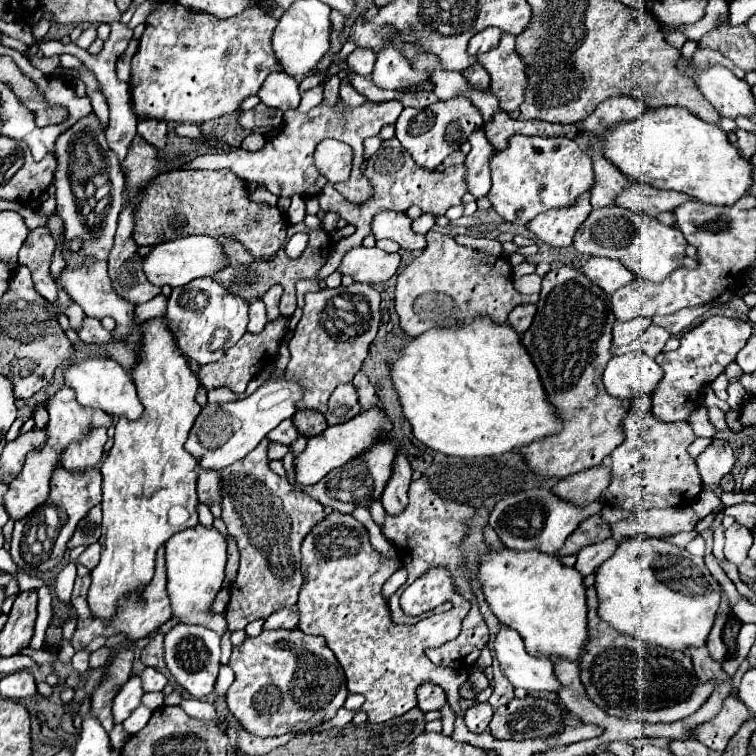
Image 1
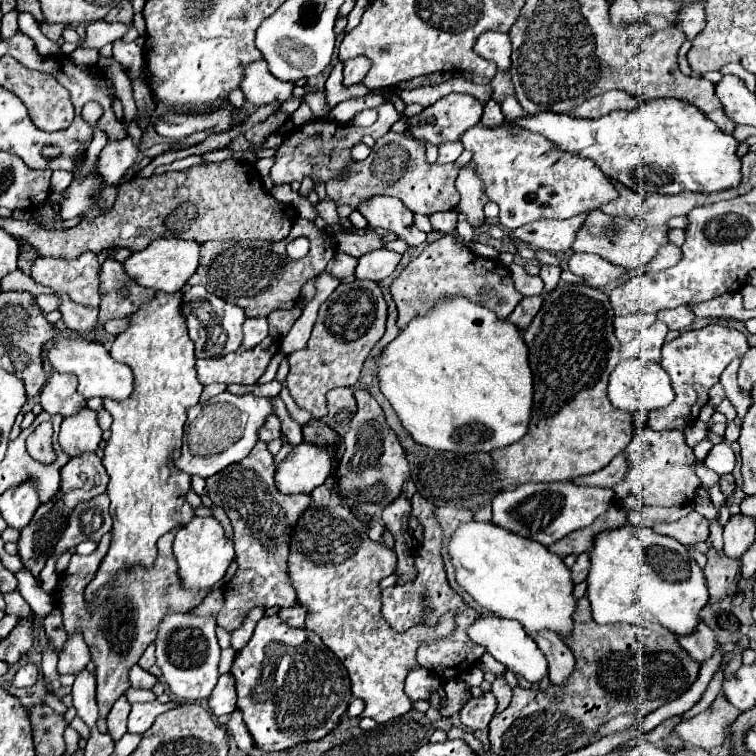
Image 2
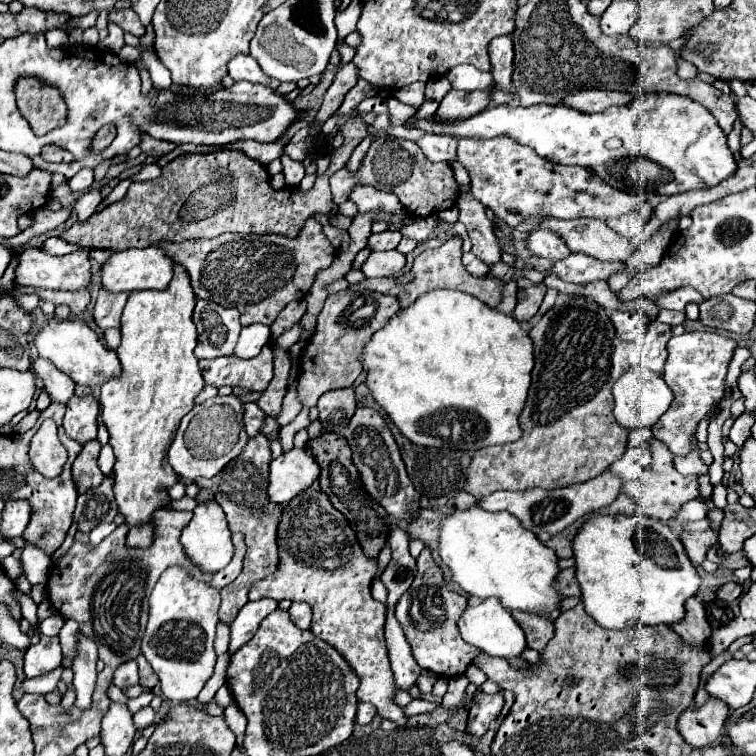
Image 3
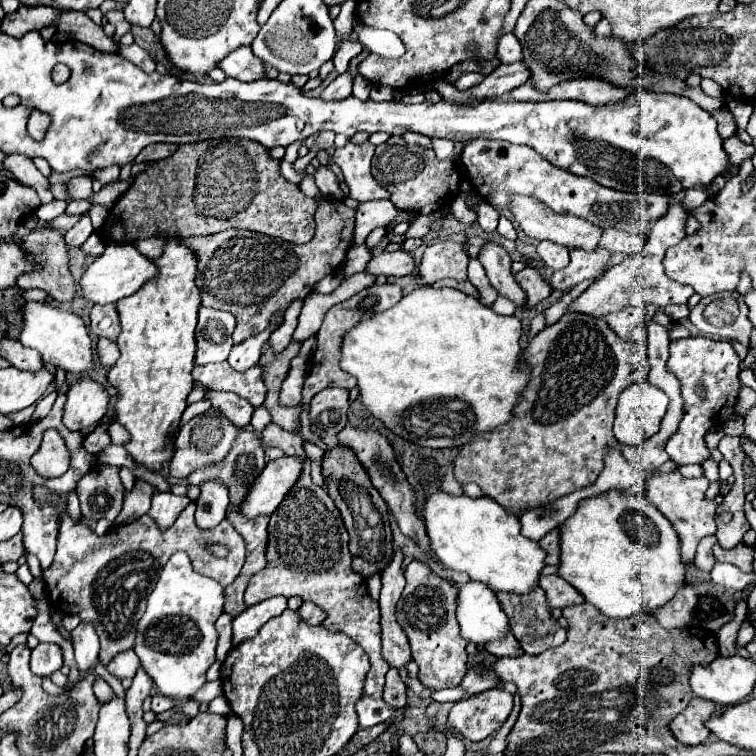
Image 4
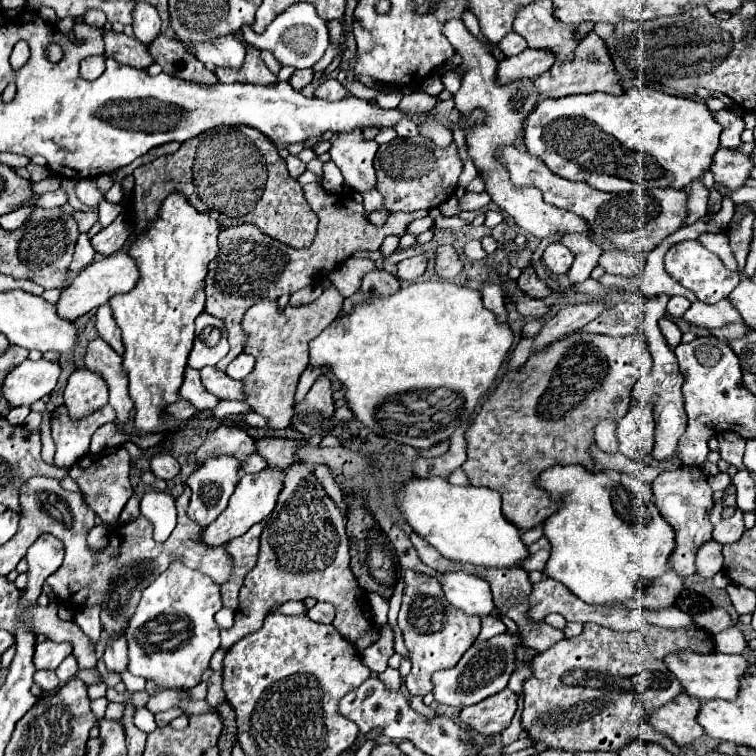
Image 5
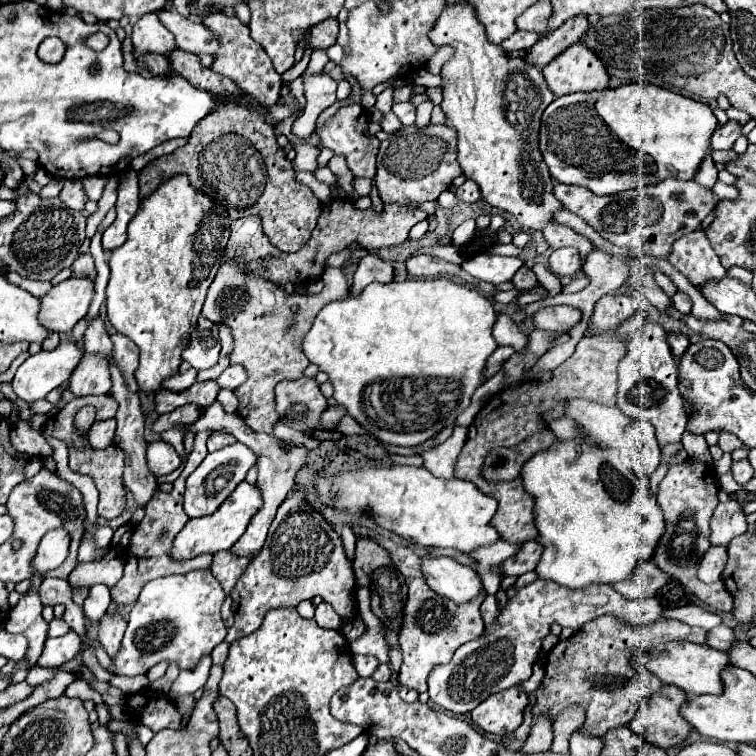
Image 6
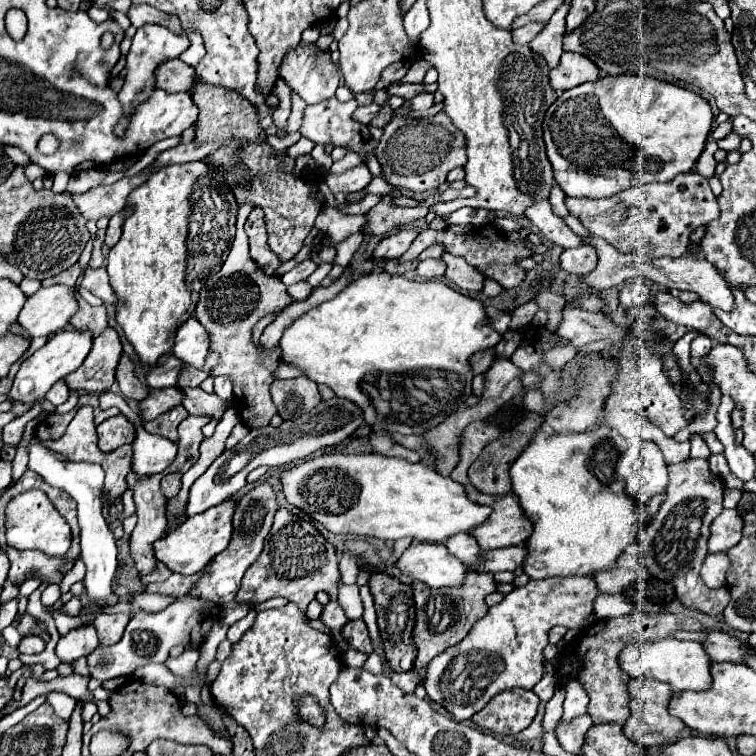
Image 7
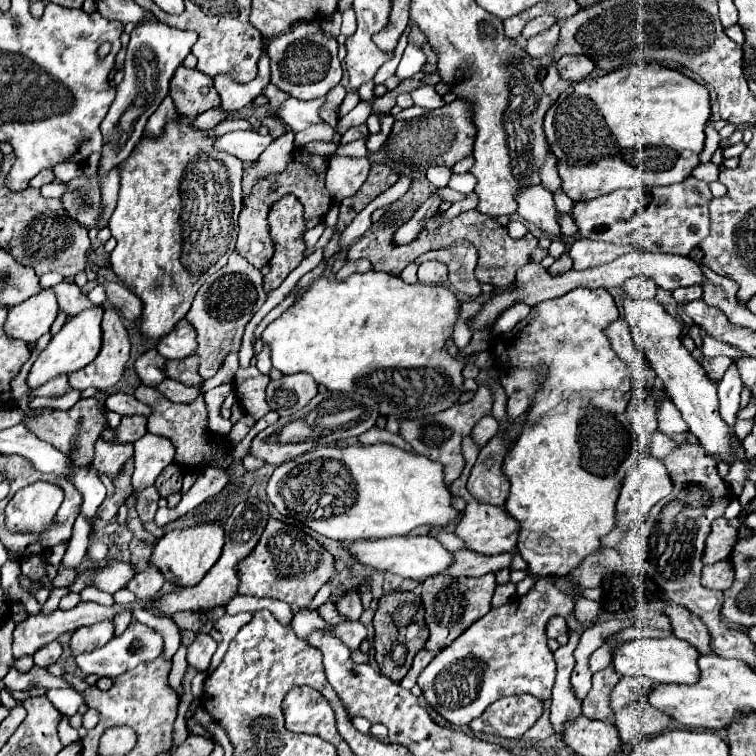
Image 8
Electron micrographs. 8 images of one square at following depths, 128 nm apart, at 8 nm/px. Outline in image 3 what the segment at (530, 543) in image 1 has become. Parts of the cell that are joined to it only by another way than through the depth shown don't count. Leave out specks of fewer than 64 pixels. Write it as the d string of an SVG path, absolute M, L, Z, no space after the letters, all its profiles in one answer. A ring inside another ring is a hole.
M606 470L600 476L596 476L594 480L588 480L584 484L572 484L572 486L558 488L558 490L532 488L532 490L524 490L524 492L496 492L496 494L478 498L476 502L484 510L492 510L492 512L506 510L506 512L514 514L522 522L524 528L532 530L540 538L540 542L546 542L554 534L562 532L566 526L576 522L578 518L582 518L590 512L598 512L602 508L606 508L608 504L612 504L616 500L616 496L620 494L622 486L624 486L624 482L616 474Z

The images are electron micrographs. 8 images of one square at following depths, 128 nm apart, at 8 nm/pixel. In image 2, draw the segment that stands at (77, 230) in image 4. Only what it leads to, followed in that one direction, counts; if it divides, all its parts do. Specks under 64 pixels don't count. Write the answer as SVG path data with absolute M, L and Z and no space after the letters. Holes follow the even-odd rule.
M130 136L122 142L108 142L98 156L96 176L104 186L118 186L122 174L126 174L126 170L134 166L138 152L140 150Z

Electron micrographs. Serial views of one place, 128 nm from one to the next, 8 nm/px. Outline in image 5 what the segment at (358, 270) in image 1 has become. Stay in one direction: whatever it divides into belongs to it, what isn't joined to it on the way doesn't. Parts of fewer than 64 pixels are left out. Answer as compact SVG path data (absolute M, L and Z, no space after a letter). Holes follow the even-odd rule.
M414 256L414 258L406 258L398 264L398 278L406 280L406 282L414 282L418 276L422 276L428 268L428 256Z

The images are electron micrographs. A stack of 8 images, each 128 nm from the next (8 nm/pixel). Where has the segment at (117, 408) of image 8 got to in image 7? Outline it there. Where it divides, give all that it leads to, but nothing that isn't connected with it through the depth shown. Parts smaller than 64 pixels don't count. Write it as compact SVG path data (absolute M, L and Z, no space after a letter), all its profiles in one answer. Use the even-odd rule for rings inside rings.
M164 388L164 390L150 390L150 396L140 402L140 414L142 420L154 420L160 414L168 412L170 408L178 406L182 402L182 392L176 388Z

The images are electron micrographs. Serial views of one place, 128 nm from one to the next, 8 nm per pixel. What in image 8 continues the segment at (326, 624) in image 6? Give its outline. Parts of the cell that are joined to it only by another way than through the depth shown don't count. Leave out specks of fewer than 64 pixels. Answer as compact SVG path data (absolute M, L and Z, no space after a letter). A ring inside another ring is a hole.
M350 592L350 594L346 594L344 598L340 598L340 602L336 604L336 608L338 608L340 614L348 616L348 620L358 620L360 614L364 612L358 592Z

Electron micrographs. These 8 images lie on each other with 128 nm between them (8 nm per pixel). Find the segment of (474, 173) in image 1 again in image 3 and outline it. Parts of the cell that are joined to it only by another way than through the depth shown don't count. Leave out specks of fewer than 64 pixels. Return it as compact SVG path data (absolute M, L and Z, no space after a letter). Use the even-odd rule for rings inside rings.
M466 194L458 200L460 208L460 222L466 226L466 232L472 240L472 252L476 258L480 258L486 266L494 266L500 262L502 252L498 246L498 240L492 232L492 222L486 218L486 208L480 202L474 202L472 194Z

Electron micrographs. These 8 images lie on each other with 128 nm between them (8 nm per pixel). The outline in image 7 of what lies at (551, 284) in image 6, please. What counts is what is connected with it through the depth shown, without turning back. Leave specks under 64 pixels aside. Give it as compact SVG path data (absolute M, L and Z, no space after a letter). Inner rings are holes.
M536 301L527 302L516 308L511 314L509 330L517 330L524 325L530 324L538 309Z

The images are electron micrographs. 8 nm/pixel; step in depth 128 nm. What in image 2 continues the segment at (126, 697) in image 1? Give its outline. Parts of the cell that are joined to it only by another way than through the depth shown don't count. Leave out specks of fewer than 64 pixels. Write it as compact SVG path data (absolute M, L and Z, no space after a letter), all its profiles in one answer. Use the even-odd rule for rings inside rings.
M122 696L116 700L116 704L112 706L106 722L108 722L108 734L112 736L114 742L118 742L128 730L126 730L126 720L128 720L128 714L130 714L130 704L128 700Z

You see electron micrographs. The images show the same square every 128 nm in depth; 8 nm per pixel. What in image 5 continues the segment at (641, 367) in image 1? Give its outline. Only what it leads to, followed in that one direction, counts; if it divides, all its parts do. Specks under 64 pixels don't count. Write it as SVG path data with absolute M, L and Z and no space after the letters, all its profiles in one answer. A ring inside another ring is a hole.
M640 404L630 408L624 418L618 420L618 450L632 458L634 462L642 462L644 454L650 454L654 446L654 418L652 406Z

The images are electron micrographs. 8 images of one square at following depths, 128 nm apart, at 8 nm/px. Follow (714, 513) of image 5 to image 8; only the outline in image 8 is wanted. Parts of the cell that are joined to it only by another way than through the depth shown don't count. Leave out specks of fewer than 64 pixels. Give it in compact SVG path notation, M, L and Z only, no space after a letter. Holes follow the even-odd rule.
M716 518L716 522L712 522L712 530L706 538L706 548L704 548L702 562L704 564L714 564L718 560L728 558L736 540L738 540L738 530L728 526L726 518Z

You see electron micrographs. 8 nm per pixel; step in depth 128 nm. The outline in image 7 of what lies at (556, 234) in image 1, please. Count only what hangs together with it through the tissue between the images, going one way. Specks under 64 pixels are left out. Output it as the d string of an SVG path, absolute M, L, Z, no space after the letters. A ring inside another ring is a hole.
M582 244L578 248L568 248L560 256L562 268L576 276L584 276L584 274L592 272L596 268L596 262L598 262L596 250L590 244Z

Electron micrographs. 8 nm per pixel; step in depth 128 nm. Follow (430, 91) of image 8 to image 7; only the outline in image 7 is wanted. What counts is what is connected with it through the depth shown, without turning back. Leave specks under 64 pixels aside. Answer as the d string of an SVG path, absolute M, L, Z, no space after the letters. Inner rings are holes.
M420 92L416 94L412 100L412 110L428 110L432 104L434 104L434 94L428 94L428 92Z

